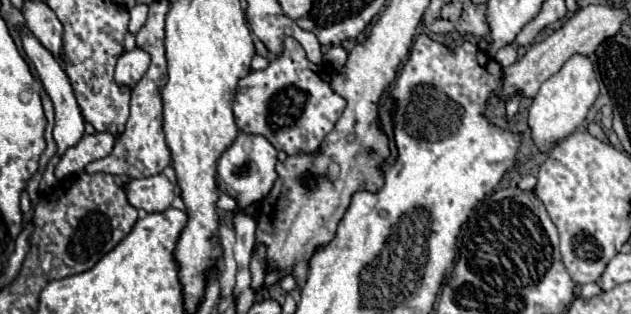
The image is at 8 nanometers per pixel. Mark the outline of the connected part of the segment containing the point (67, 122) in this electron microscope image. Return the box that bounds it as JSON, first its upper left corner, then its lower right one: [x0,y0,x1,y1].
[22,33,84,191]

